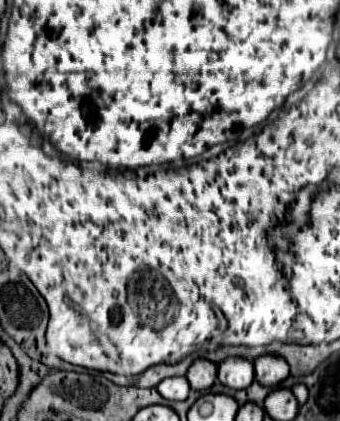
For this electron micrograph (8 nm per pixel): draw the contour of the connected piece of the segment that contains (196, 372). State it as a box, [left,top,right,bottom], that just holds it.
[187,358,217,390]

